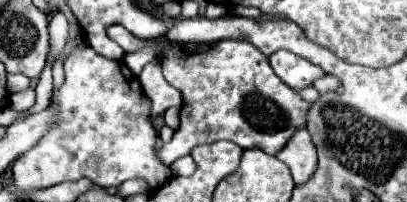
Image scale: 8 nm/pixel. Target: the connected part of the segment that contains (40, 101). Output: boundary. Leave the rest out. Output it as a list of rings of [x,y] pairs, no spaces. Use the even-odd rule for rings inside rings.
[[[49,64],[45,66],[45,70],[43,70],[43,74],[41,74],[35,92],[36,101],[35,104],[25,112],[27,116],[43,110],[45,106],[49,106],[49,96],[51,96],[51,68],[49,68]]]

